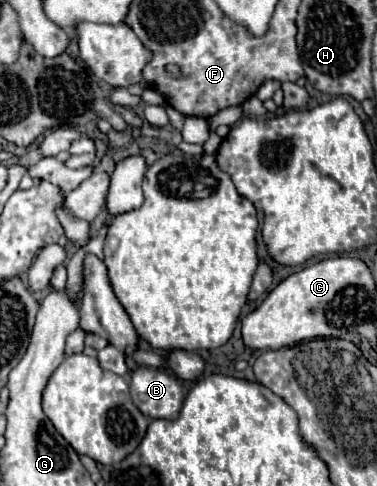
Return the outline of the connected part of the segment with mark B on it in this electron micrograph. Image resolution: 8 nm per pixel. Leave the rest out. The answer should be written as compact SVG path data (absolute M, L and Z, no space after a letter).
M138 366L132 374L130 394L140 412L148 418L174 420L184 402L180 380L168 372L148 366Z

